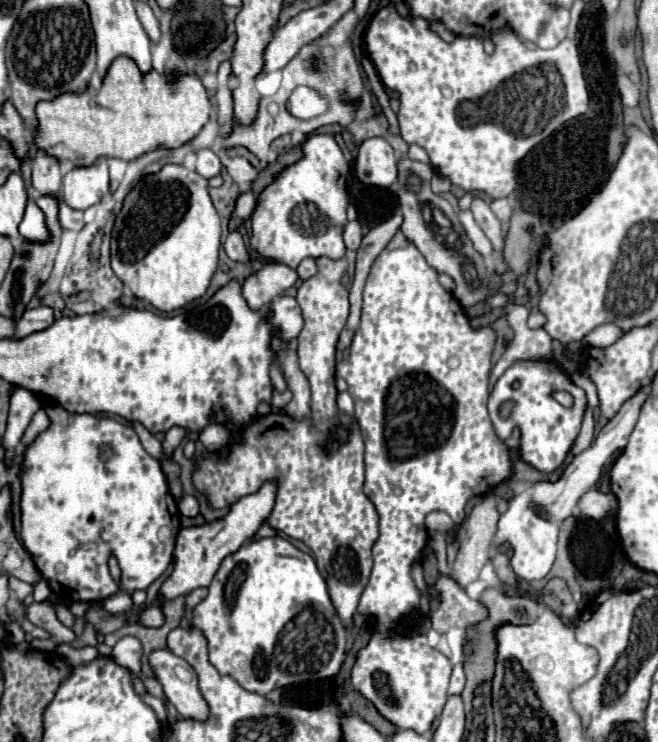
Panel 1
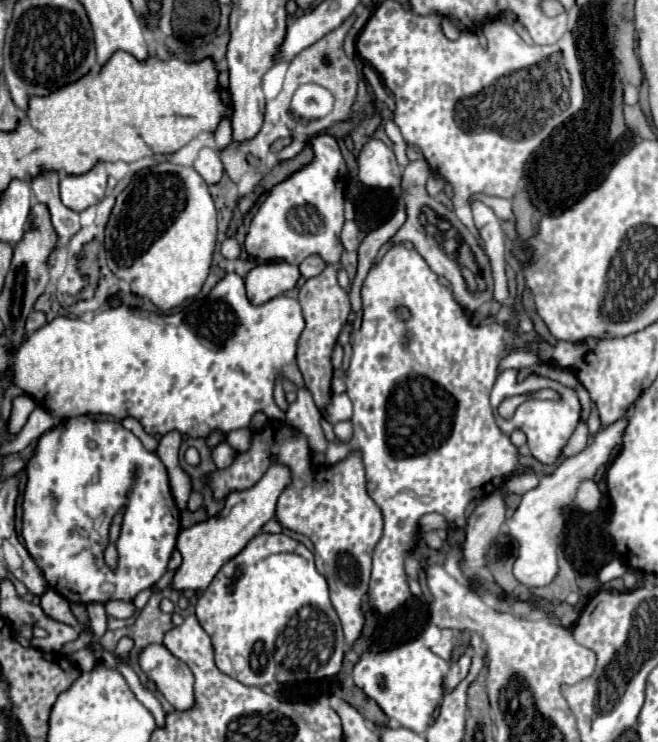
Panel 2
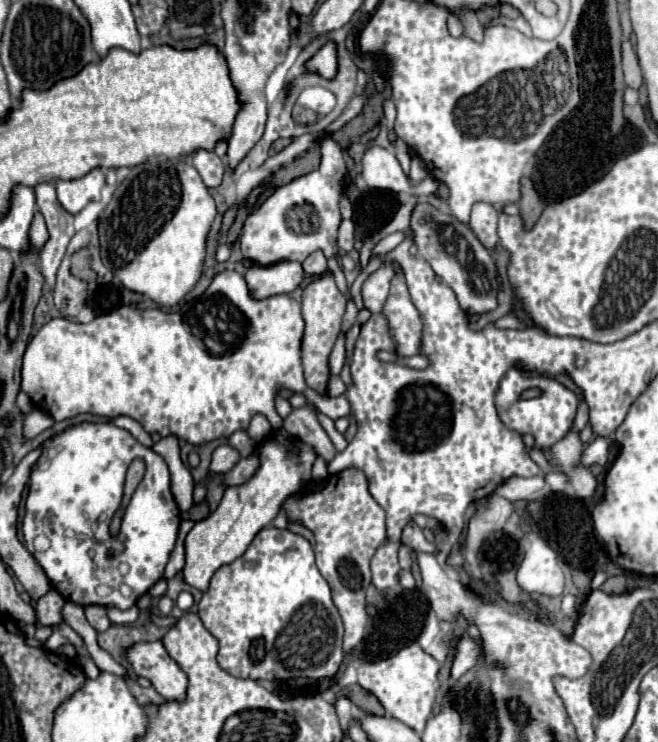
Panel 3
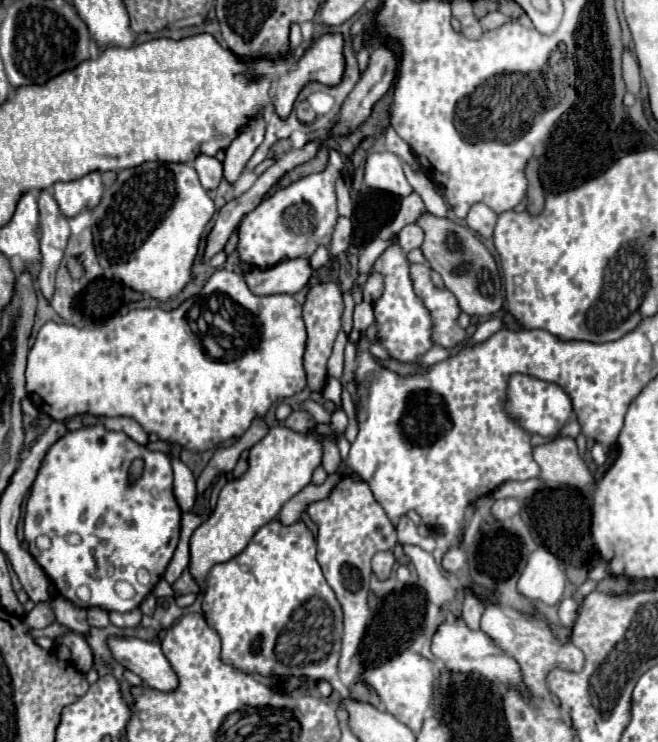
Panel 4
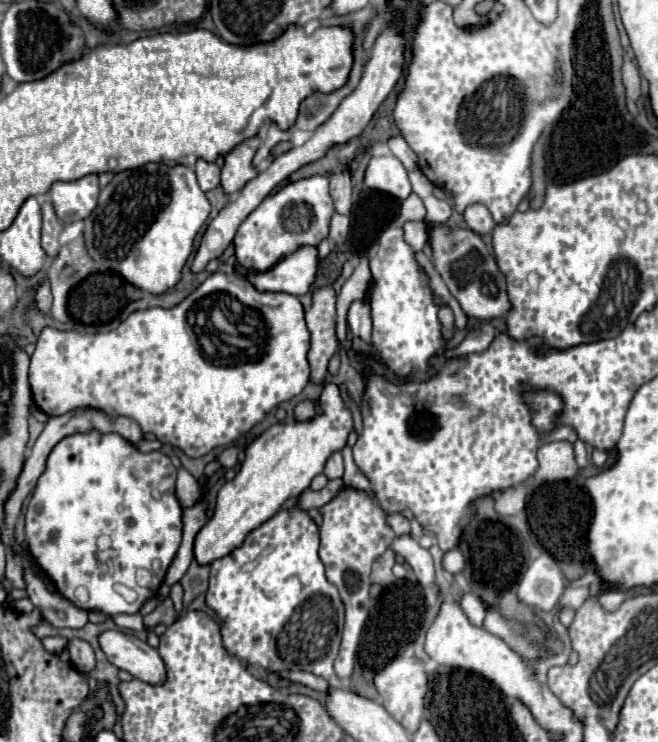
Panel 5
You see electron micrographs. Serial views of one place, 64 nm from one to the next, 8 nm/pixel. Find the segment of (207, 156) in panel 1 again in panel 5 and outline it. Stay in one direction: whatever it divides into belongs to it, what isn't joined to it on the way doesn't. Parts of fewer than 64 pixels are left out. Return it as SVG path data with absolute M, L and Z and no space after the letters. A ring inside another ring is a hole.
M198 160L194 166L198 184L204 192L214 190L220 184L220 168L214 162L206 162L206 160Z

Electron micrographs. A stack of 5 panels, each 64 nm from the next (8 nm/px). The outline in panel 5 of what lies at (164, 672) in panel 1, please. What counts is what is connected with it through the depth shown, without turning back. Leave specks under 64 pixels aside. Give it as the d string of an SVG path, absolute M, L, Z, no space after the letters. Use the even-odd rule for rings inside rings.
M104 630L98 634L98 644L108 662L116 668L150 684L164 682L164 662L160 660L158 650L136 636L128 636L120 630Z

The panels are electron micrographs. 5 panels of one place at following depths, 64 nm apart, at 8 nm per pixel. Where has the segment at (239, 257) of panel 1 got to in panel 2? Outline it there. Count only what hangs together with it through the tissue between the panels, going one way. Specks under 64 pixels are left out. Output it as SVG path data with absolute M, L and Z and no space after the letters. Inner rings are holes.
M226 238L224 242L222 242L222 246L220 246L220 252L222 252L222 256L224 258L230 258L230 260L234 260L234 258L238 258L240 256L240 246L238 246L238 242L236 242L236 238Z

